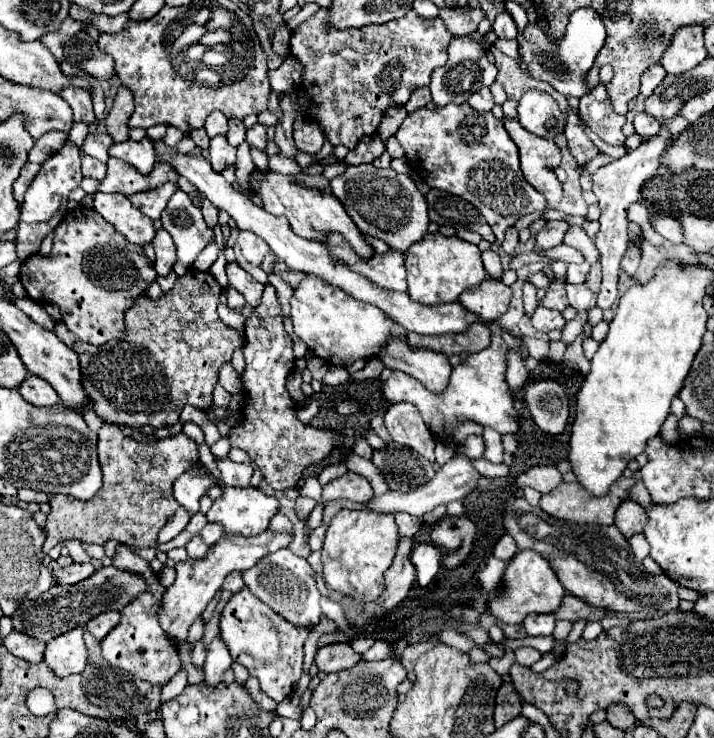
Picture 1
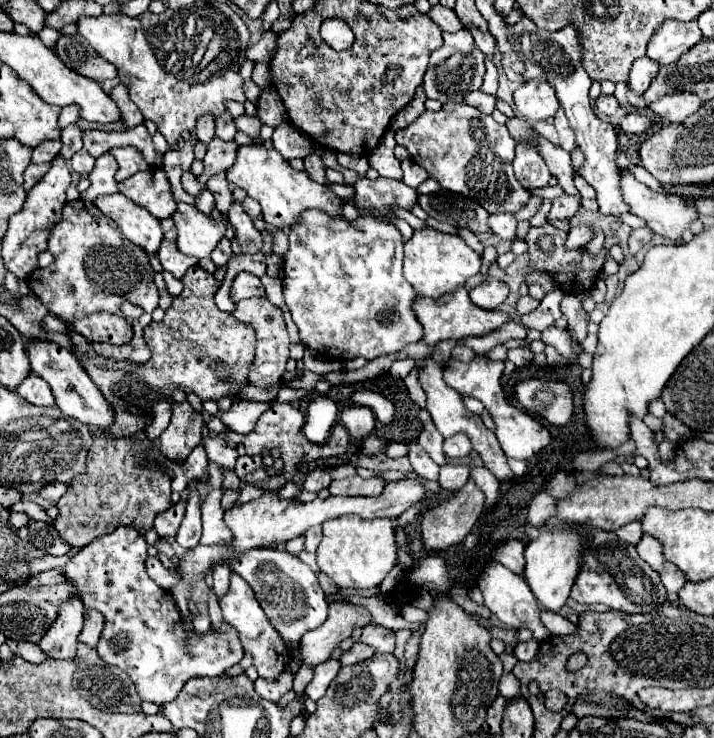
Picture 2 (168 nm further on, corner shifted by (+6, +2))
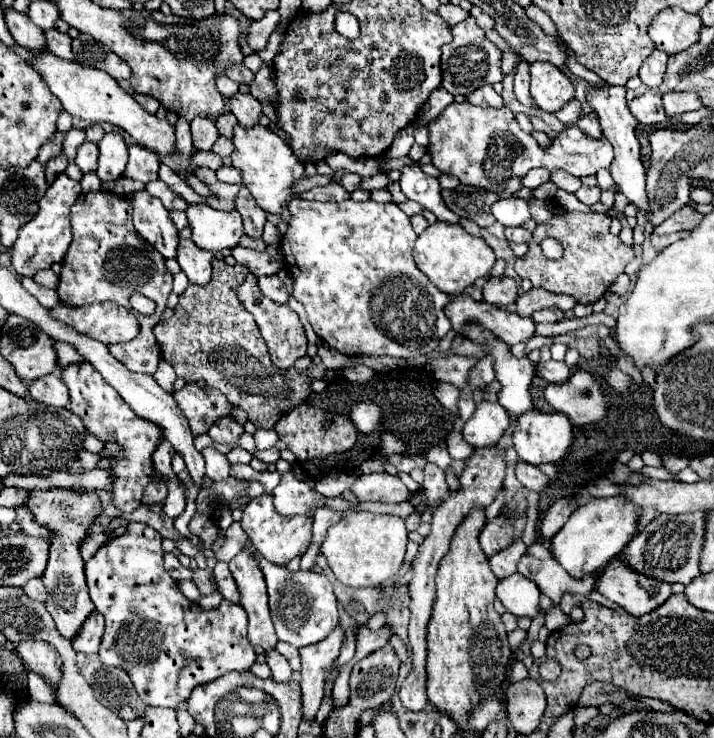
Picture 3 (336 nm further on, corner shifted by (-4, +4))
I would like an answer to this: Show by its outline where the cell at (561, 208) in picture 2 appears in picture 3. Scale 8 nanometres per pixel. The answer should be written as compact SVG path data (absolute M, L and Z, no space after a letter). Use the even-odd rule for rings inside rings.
M582 186L574 196L576 196L580 202L592 206L592 204L596 204L596 202L600 200L600 188L598 188L598 186L596 186L596 188L586 188L586 186Z

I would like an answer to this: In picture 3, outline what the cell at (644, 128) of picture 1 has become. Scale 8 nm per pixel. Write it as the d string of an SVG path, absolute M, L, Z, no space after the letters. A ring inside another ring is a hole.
M648 90L646 94L628 102L628 108L638 124L660 124L666 120L666 112L660 100L660 92Z

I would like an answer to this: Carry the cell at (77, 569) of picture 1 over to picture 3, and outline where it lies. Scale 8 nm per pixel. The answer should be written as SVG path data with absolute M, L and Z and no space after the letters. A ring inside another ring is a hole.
M32 578L32 580L24 586L24 592L26 592L32 600L38 600L38 602L46 602L46 598L48 598L48 590L46 590L42 578Z

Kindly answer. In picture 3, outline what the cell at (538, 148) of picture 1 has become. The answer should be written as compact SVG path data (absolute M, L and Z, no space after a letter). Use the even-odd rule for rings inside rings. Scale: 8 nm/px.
M530 170L522 180L522 184L528 188L538 188L544 182L550 182L550 170Z

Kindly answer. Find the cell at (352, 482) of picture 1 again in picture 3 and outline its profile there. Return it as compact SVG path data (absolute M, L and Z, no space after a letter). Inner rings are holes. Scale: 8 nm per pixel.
M376 472L368 476L358 476L352 484L352 494L360 502L404 502L410 496L410 490L402 484L398 476L388 472Z

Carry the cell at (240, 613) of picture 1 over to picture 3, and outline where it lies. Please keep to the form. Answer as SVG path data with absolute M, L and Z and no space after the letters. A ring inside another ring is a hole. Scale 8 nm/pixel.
M242 550L236 558L232 558L228 566L240 590L240 606L246 610L250 620L248 640L252 644L260 644L266 652L274 650L278 636L270 620L266 584L256 560L252 560L252 556L248 556L248 552Z

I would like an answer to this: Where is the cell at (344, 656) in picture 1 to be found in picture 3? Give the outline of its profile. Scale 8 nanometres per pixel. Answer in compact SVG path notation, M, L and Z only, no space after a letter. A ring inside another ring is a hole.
M360 626L354 660L366 658L368 654L372 654L372 652L376 652L378 648L386 646L386 644L388 644L388 638L390 638L390 626L382 626L380 630L370 630L370 628L366 628L366 626Z

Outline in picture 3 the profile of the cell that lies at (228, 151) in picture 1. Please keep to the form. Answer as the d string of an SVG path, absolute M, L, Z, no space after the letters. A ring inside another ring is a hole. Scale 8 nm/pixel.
M218 138L216 140L216 144L212 146L212 150L218 154L218 156L222 156L224 160L228 160L230 156L232 156L232 152L234 152L234 146L232 146L232 140L230 138Z

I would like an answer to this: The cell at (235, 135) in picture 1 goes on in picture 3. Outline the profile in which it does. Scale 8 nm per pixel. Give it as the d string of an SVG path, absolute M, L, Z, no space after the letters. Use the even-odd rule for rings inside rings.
M226 112L226 114L216 118L216 128L218 128L220 136L226 136L226 138L232 138L232 130L236 124L238 124L238 120L232 112Z

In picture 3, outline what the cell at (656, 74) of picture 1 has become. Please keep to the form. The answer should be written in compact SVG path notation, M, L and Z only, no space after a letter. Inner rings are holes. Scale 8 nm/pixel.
M654 50L642 64L640 68L640 80L648 86L648 88L658 88L660 86L660 80L664 76L664 70L666 70L666 62L668 62L668 56L660 50Z

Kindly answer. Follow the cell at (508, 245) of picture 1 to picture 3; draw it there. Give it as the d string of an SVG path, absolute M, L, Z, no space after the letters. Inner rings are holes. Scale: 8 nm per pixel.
M500 198L492 206L494 218L510 228L522 226L526 220L530 220L528 212L528 198Z

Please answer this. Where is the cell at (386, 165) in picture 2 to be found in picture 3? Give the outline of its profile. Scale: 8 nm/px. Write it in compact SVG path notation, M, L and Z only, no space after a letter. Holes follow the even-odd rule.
M418 162L404 166L400 170L400 186L402 192L406 194L408 200L414 200L418 204L422 204L426 210L430 210L440 222L448 222L448 224L460 224L460 216L456 216L454 212L450 212L440 196L440 184L438 178L426 176L420 168Z

